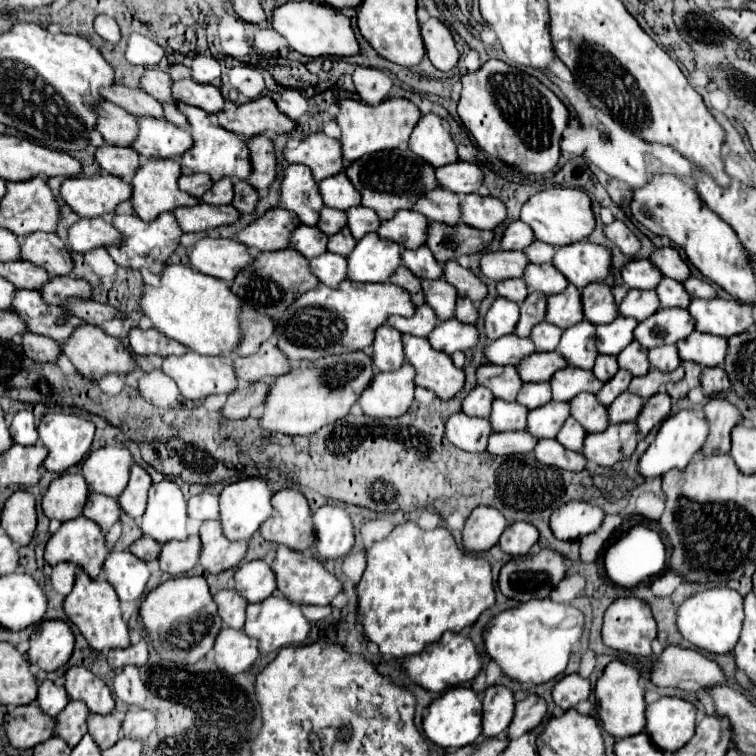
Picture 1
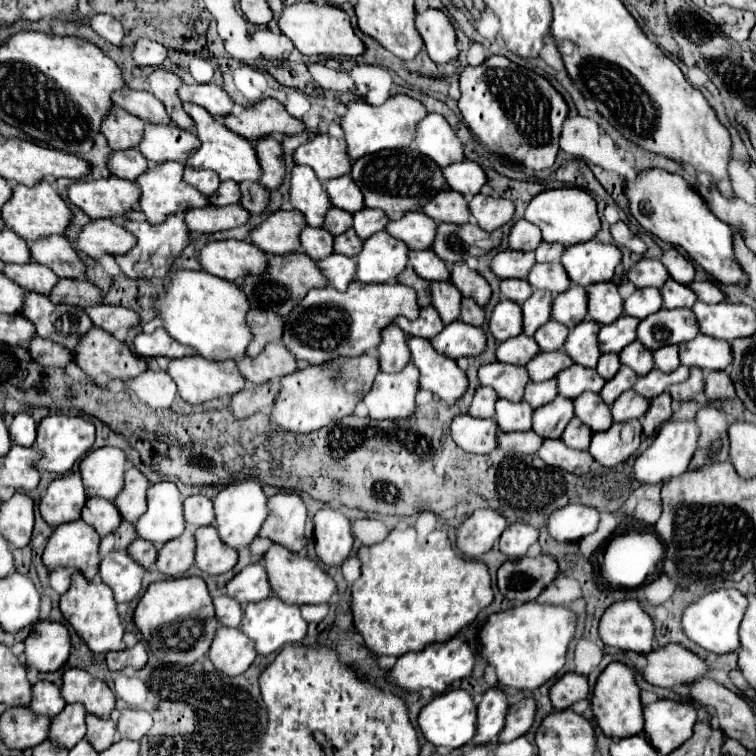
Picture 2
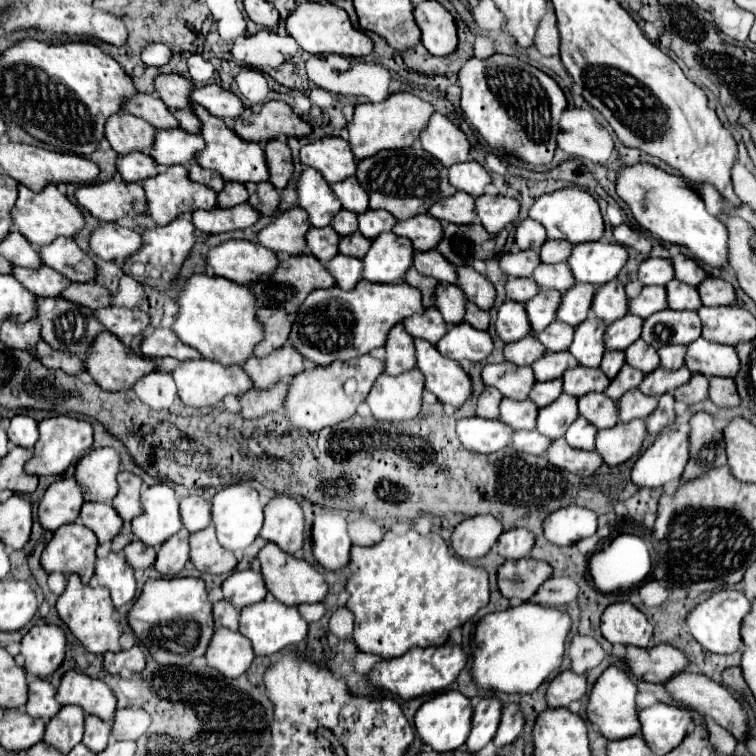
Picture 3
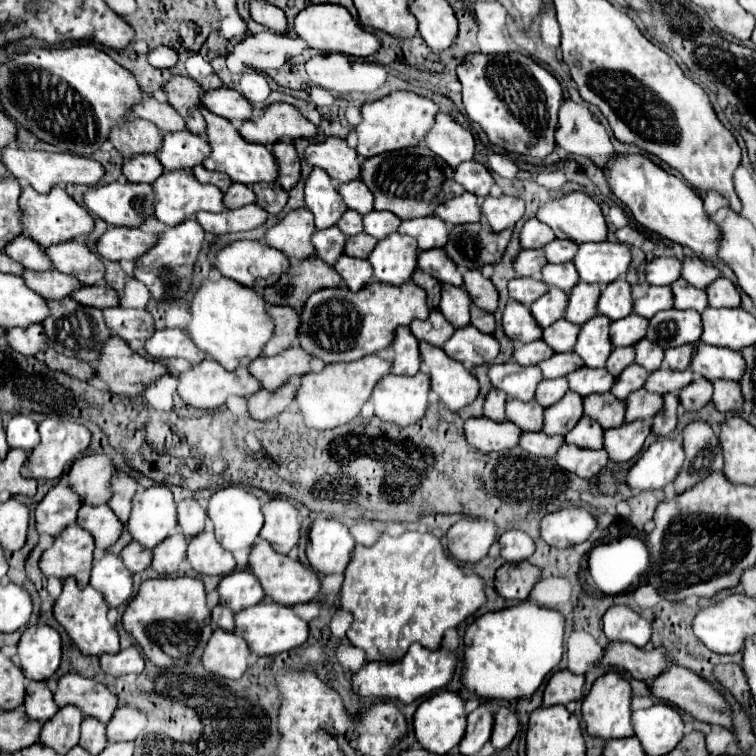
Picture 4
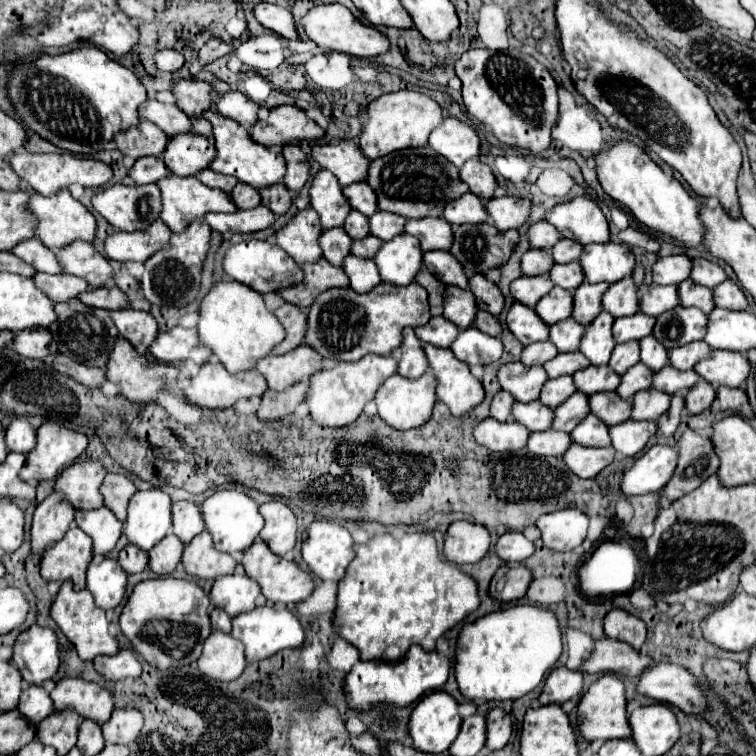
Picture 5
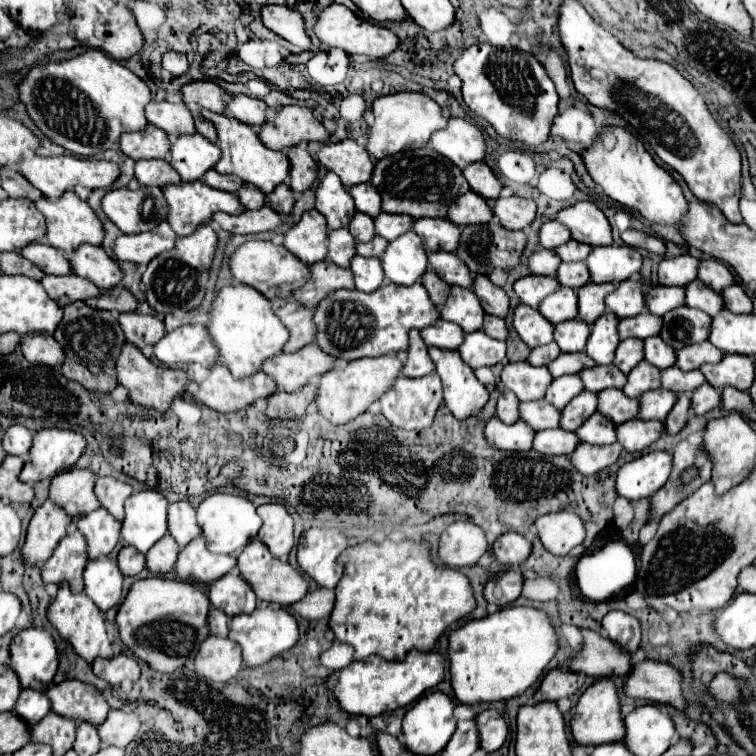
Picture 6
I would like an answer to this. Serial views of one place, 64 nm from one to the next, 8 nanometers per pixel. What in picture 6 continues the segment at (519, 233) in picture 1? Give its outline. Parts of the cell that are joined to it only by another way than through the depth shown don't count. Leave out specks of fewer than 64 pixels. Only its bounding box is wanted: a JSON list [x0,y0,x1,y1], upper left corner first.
[538,220,572,248]

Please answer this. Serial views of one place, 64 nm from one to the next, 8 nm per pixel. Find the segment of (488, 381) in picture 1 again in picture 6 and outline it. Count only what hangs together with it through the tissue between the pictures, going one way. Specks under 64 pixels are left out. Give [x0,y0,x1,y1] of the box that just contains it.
[502,362,554,402]

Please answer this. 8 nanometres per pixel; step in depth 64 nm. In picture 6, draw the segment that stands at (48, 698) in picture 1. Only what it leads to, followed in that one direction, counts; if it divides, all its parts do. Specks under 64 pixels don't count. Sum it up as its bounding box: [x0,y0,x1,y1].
[16,688,50,726]

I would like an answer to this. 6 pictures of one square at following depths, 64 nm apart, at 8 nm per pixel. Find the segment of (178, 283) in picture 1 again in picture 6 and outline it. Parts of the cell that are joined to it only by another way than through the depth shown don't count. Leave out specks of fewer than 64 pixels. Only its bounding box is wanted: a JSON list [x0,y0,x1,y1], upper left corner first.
[208,284,290,378]

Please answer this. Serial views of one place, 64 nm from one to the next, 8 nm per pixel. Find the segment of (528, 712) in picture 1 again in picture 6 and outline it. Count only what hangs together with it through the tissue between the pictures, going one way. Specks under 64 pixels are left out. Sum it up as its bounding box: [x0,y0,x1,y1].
[474,710,508,754]

